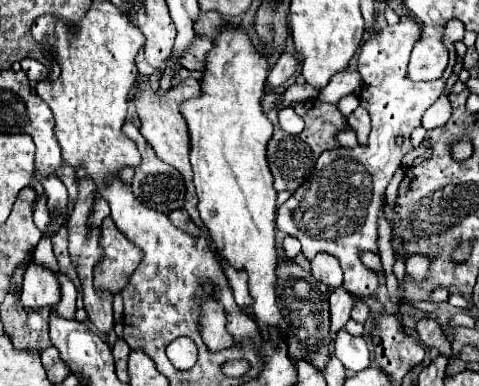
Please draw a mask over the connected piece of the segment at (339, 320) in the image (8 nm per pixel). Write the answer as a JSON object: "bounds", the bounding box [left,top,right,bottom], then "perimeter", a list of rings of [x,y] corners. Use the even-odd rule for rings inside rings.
{"bounds":[328,286,356,346],"perimeter":[[[338,286],[330,292],[328,300],[330,300],[330,334],[332,334],[332,346],[334,346],[334,334],[350,320],[350,310],[356,298],[344,286]]]}

